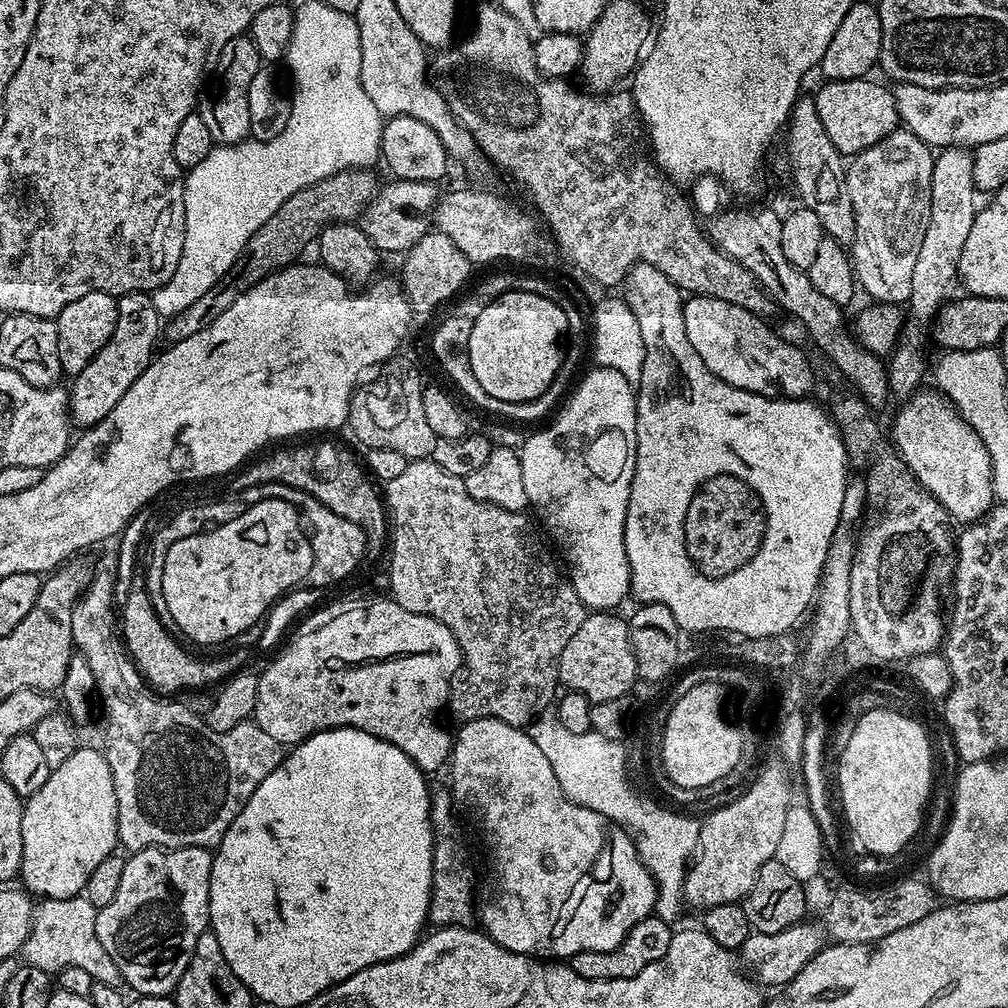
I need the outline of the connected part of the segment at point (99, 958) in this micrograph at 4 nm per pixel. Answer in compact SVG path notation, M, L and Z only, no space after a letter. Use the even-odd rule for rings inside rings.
M83 894L61 900L41 899L32 913L32 929L22 949L23 959L49 974L59 974L66 966L79 966L95 983L120 988L122 981L118 966L114 966L114 958L110 958L102 942L98 942L97 911Z

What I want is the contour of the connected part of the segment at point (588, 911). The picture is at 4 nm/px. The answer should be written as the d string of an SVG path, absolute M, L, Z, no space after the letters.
M483 716L477 720L465 720L459 725L460 729L455 729L454 739L452 742L452 755L450 757L450 769L452 768L452 784L450 783L450 791L452 799L457 805L460 804L466 811L472 815L474 823L480 827L480 836L484 839L484 844L488 847L488 885L481 887L478 892L478 924L479 927L487 934L494 942L498 942L498 946L502 946L511 952L517 952L523 956L535 956L537 958L567 958L578 954L582 950L614 950L624 939L626 934L630 934L630 930L634 930L634 926L638 926L638 922L642 922L646 917L653 915L656 907L656 880L650 874L650 870L642 862L642 858L638 854L638 850L634 846L634 842L629 838L628 833L620 828L612 820L607 820L602 814L598 814L594 810L590 810L586 806L578 806L572 800L569 800L568 795L562 790L562 786L558 782L558 777L554 774L553 768L550 766L550 761L546 759L546 754L542 754L542 750L538 750L538 746L534 746L534 738L525 731L524 728L515 728L501 720L495 720L493 716Z

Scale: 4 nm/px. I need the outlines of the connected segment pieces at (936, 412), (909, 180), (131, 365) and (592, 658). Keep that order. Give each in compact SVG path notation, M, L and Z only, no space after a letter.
M917 390L899 405L892 420L895 451L951 519L953 516L963 522L980 520L994 507L990 454L982 438L960 417L947 396L936 390L924 391Z
M900 126L896 131L892 132L886 138L882 138L882 142L878 142L874 146L870 146L866 150L856 153L851 157L850 163L847 165L844 177L846 178L846 186L850 190L850 202L852 209L856 211L854 214L854 222L856 223L856 233L850 245L850 255L852 257L852 269L856 272L856 278L861 289L864 288L872 295L873 301L882 304L899 304L907 305L910 298L910 288L913 285L914 266L917 265L918 252L921 249L922 238L925 237L927 222L930 221L930 202L931 202L931 170L934 159L933 149L929 148L907 128Z
M131 292L118 297L118 322L114 322L114 334L110 334L110 342L86 362L86 370L82 370L71 381L72 388L68 392L68 410L73 425L81 424L81 429L93 428L118 402L122 402L122 394L142 378L142 374L150 366L157 351L156 339L162 336L162 317L154 310L151 295L146 292Z
M596 610L585 615L574 638L566 642L558 662L560 684L567 691L586 694L586 698L593 704L627 696L633 691L631 688L638 684L628 622L623 615L616 615L620 614L608 610Z

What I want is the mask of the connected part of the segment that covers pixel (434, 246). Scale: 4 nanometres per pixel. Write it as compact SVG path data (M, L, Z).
M429 230L422 238L418 238L418 242L414 242L414 246L403 253L402 260L404 265L398 271L398 279L416 314L432 312L439 304L446 303L448 299L451 301L468 280L470 265L466 254L462 254L462 250L458 250L458 246L454 246L446 234L435 230Z

